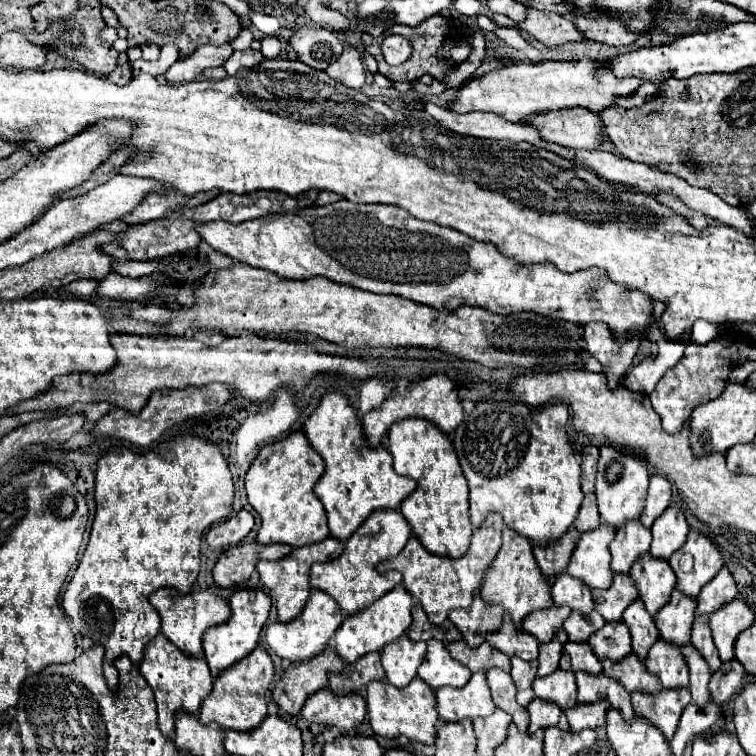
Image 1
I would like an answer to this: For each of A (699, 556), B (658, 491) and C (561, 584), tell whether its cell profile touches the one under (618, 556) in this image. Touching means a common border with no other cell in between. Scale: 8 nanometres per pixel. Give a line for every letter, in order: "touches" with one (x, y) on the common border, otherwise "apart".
A: apart
B: touches (642, 524)
C: apart

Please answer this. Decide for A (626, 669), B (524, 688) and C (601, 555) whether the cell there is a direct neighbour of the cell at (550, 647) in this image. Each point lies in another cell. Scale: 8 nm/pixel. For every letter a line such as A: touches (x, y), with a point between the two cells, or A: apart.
A: apart
B: touches (537, 666)
C: apart

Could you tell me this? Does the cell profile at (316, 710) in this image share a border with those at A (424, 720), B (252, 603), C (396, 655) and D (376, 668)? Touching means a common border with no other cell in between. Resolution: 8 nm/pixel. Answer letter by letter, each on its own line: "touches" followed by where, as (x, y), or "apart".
A: touches (366, 709)
B: apart
C: apart
D: touches (341, 694)

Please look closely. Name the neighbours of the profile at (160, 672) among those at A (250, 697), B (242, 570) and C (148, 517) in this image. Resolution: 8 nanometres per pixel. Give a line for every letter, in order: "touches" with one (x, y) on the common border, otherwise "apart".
A: touches (207, 696)
B: apart
C: touches (147, 644)

